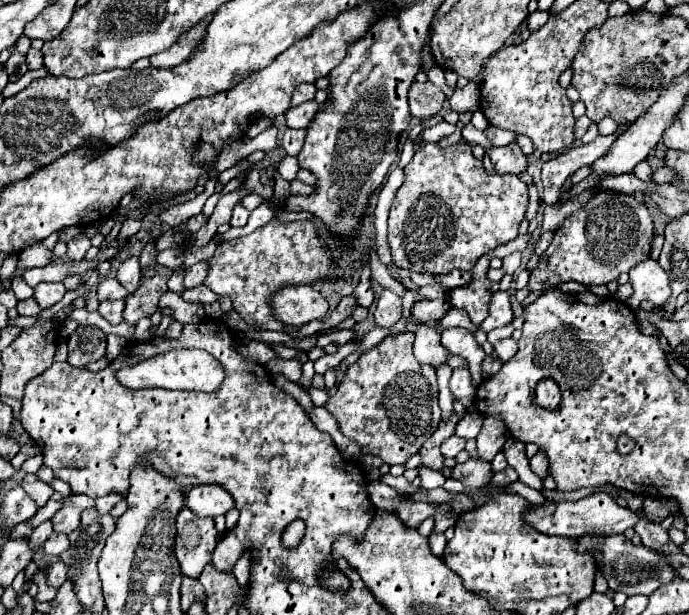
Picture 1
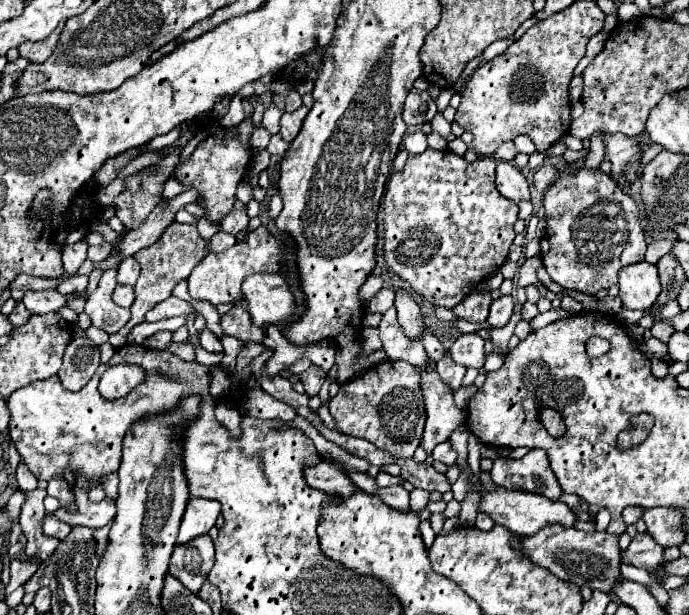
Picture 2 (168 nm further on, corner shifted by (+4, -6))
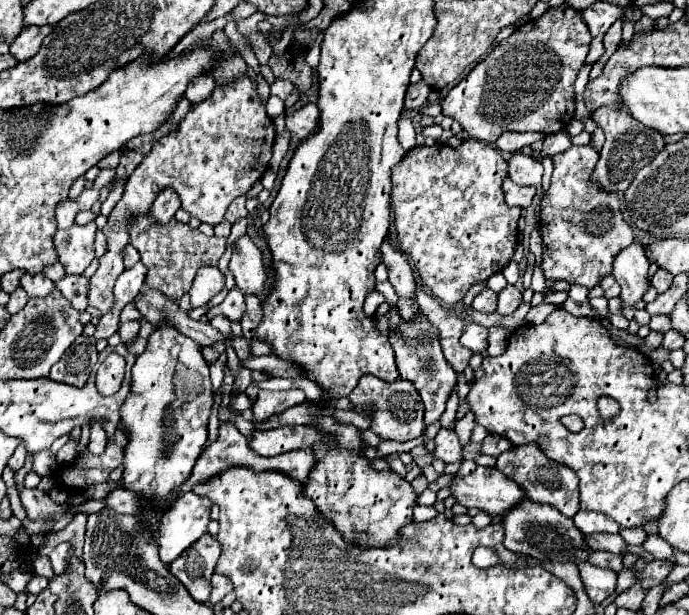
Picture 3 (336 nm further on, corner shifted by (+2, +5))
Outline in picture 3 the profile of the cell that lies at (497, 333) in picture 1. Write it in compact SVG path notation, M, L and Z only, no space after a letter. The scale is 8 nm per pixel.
M545 302L540 303L535 307L531 307L529 313L526 315L526 324L538 325L543 323L545 319L550 315L552 311L557 308L554 304L548 304Z

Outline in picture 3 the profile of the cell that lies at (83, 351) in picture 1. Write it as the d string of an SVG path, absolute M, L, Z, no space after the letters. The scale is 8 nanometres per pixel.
M77 337L77 341L65 351L59 363L53 365L49 377L73 387L83 387L89 379L91 367L97 363L95 337Z

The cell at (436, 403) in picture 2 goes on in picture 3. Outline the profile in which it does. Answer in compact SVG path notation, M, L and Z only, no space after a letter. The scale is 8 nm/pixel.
M417 311L411 321L401 319L401 323L395 329L389 329L387 337L395 353L399 377L415 385L425 405L425 423L431 425L445 411L445 403L451 395L451 389L457 383L457 373L453 371L453 367L445 361L445 355L441 353L437 329L427 321L427 317L421 311Z

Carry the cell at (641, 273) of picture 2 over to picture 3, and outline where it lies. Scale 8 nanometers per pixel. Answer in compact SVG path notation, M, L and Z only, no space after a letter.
M639 243L621 249L621 253L617 253L613 261L613 275L621 285L619 299L625 301L623 315L629 321L634 318L635 303L643 297L643 293L649 287L647 271L649 271L649 261L645 257L645 247Z

